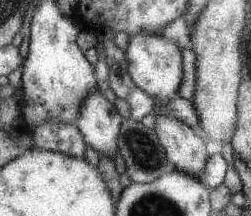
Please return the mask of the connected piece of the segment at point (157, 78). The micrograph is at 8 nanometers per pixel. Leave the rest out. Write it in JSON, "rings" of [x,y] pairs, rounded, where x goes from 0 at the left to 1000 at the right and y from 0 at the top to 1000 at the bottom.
{"rings":[[[546,148],[514,167],[490,245],[506,296],[502,319],[538,407],[594,435],[618,477],[657,481],[693,458],[725,361],[725,255],[717,227],[685,190],[657,181],[637,157]]]}

